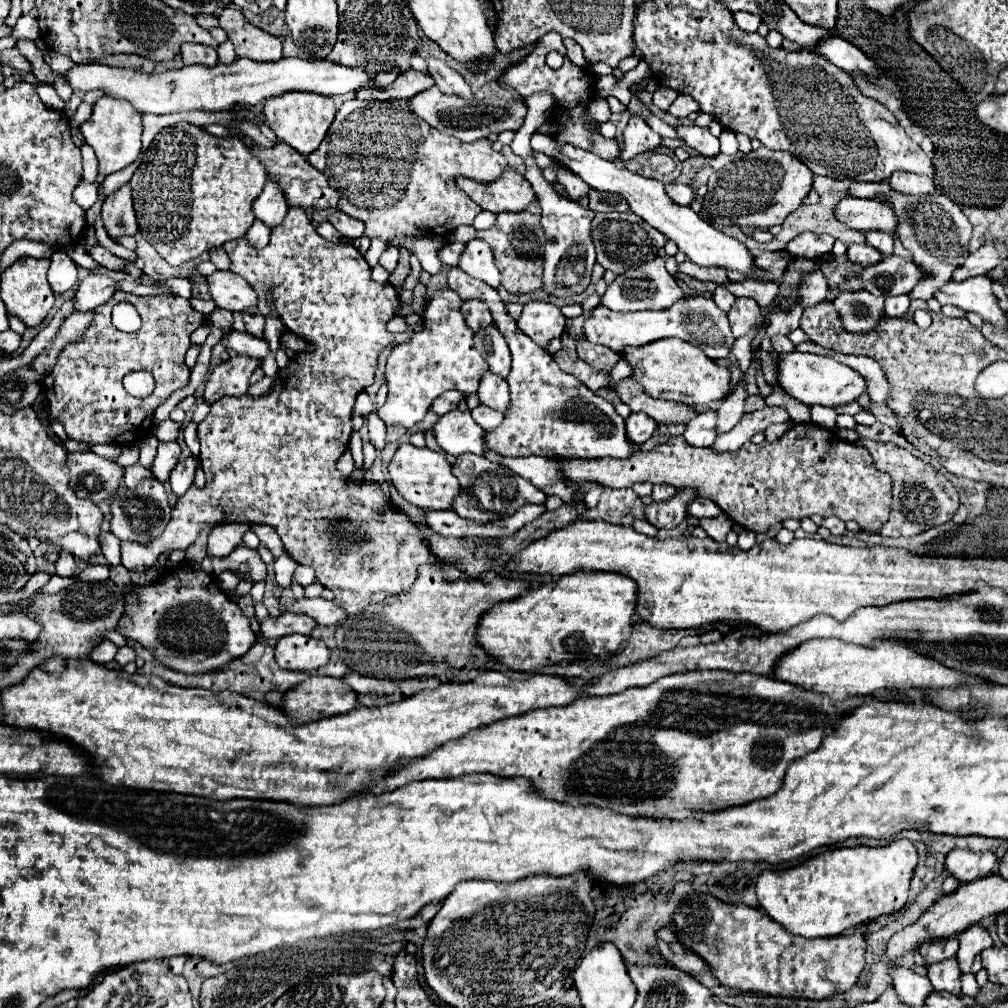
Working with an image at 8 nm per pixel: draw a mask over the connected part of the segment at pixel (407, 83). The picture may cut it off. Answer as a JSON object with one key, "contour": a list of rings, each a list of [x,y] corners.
{"contour":[[[409,70],[405,74],[401,74],[393,84],[389,84],[385,90],[363,89],[356,92],[356,98],[359,100],[409,100],[411,96],[427,90],[429,86],[433,86],[431,76],[417,72],[417,70]]]}

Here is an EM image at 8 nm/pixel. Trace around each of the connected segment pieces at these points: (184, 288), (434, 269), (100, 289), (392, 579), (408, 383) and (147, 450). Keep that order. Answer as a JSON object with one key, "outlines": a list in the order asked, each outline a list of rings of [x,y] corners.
{"outlines":[[[[177,278],[177,280],[167,280],[167,286],[183,298],[191,298],[191,290],[193,290],[193,280],[191,278]]],[[[425,236],[417,242],[413,240],[395,240],[393,246],[405,246],[409,252],[415,252],[419,256],[419,262],[425,272],[429,274],[439,274],[441,272],[441,260],[439,260],[439,250],[445,246],[443,240],[437,236]]],[[[89,274],[77,288],[75,310],[95,310],[97,306],[107,304],[115,292],[115,280],[107,274]]],[[[291,208],[283,220],[283,224],[279,228],[275,228],[275,232],[271,232],[271,240],[265,248],[261,250],[255,250],[247,244],[245,238],[239,238],[239,240],[231,240],[227,244],[223,244],[223,250],[229,254],[231,258],[231,272],[243,276],[255,290],[257,290],[257,296],[259,296],[259,310],[267,316],[269,314],[269,306],[267,306],[267,300],[265,300],[265,294],[267,290],[273,290],[273,296],[275,296],[275,304],[277,304],[277,312],[283,320],[283,324],[297,336],[309,340],[315,350],[313,352],[303,352],[303,354],[297,354],[289,360],[287,368],[285,370],[279,370],[277,374],[277,380],[275,380],[275,386],[273,390],[267,394],[267,396],[261,396],[261,398],[249,398],[247,394],[245,396],[239,396],[239,398],[223,398],[223,400],[217,400],[213,406],[211,406],[211,414],[199,424],[197,432],[199,432],[199,442],[201,442],[201,454],[199,454],[199,462],[201,462],[201,468],[205,472],[205,486],[203,488],[197,488],[197,486],[191,486],[175,504],[175,508],[171,510],[171,520],[165,528],[165,532],[151,540],[151,544],[143,546],[143,544],[135,544],[135,542],[123,542],[121,544],[121,562],[125,568],[129,568],[131,572],[141,572],[145,574],[149,568],[153,568],[159,560],[161,554],[171,554],[173,550],[181,548],[181,550],[187,550],[195,540],[197,536],[201,534],[203,528],[207,526],[219,526],[219,524],[225,524],[225,522],[247,522],[247,524],[269,524],[273,526],[273,530],[279,534],[281,542],[283,542],[283,548],[285,552],[297,562],[297,564],[307,564],[315,570],[317,574],[317,582],[321,582],[325,588],[329,588],[333,594],[335,594],[335,602],[343,604],[347,608],[349,614],[361,614],[369,604],[377,604],[377,602],[383,602],[385,598],[389,596],[397,596],[405,590],[411,588],[411,584],[417,580],[417,568],[423,566],[423,564],[441,564],[441,560],[431,552],[429,544],[425,538],[421,538],[419,534],[419,526],[407,516],[403,514],[397,506],[393,506],[393,502],[385,496],[383,488],[381,488],[381,482],[373,482],[373,480],[351,480],[351,478],[343,478],[343,474],[337,470],[337,460],[341,458],[341,454],[345,452],[345,446],[349,446],[349,436],[351,436],[351,414],[353,414],[353,404],[355,404],[355,398],[359,392],[363,392],[369,384],[373,384],[373,378],[375,378],[375,370],[377,370],[377,358],[379,354],[393,344],[395,340],[395,334],[387,330],[387,322],[395,316],[395,312],[399,310],[399,296],[395,292],[395,288],[387,282],[387,284],[379,284],[371,278],[371,268],[369,264],[365,262],[365,258],[359,254],[359,250],[353,246],[353,244],[347,244],[347,242],[329,242],[325,238],[321,238],[317,234],[317,230],[313,228],[311,220],[307,218],[307,214],[303,210],[295,210]]],[[[441,290],[429,298],[425,310],[425,330],[415,334],[403,344],[393,346],[387,360],[387,400],[377,410],[385,424],[401,424],[405,428],[423,420],[431,402],[445,390],[459,390],[463,394],[477,392],[481,376],[489,370],[487,360],[479,356],[473,344],[473,332],[467,328],[461,316],[461,304],[457,292]]],[[[149,434],[149,436],[147,436],[147,442],[143,442],[143,450],[141,450],[141,466],[151,468],[149,464],[153,464],[153,458],[155,458],[155,454],[157,454],[157,446],[159,446],[159,440],[157,440],[153,434]]]]}

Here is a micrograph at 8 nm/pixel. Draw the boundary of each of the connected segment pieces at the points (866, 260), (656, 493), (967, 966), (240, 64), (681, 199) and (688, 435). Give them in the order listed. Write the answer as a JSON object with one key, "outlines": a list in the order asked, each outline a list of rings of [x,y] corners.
{"outlines":[[[[851,244],[847,248],[847,260],[861,264],[861,266],[871,266],[871,264],[877,264],[879,260],[883,260],[883,254],[875,252],[869,244]]],[[[655,484],[651,498],[653,498],[653,502],[667,502],[669,498],[675,496],[675,492],[677,492],[675,486],[669,486],[669,484]]],[[[975,926],[975,928],[969,928],[967,932],[963,932],[963,936],[959,938],[959,952],[957,952],[961,972],[977,974],[983,968],[981,952],[991,946],[993,946],[993,940],[983,926]]],[[[237,58],[233,64],[215,64],[215,66],[183,66],[177,70],[167,72],[153,72],[145,74],[133,68],[113,68],[105,64],[75,64],[71,70],[63,74],[65,82],[73,88],[73,92],[91,92],[91,90],[103,90],[105,96],[127,100],[135,110],[149,112],[149,114],[171,114],[171,112],[189,112],[189,110],[201,110],[201,112],[229,112],[235,104],[259,104],[267,98],[281,96],[285,92],[315,92],[323,96],[339,96],[347,92],[355,92],[359,86],[371,84],[373,78],[369,78],[361,68],[347,68],[339,64],[329,64],[329,60],[301,60],[301,58],[281,58],[277,62],[259,64],[247,58]]],[[[673,182],[673,184],[667,184],[667,194],[671,196],[671,200],[675,200],[677,204],[683,204],[683,206],[689,206],[695,198],[695,190],[689,186],[689,184],[681,184],[681,182]]],[[[705,410],[687,424],[687,430],[683,438],[691,446],[711,446],[717,438],[717,412],[715,410]]]]}

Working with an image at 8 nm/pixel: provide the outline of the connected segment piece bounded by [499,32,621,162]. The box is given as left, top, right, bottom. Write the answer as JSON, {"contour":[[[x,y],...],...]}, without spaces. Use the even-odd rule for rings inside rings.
{"contour":[[[547,34],[543,36],[537,46],[533,48],[533,52],[529,56],[525,56],[521,62],[517,64],[511,64],[503,70],[501,78],[499,78],[499,84],[509,84],[511,88],[515,88],[523,98],[529,98],[537,92],[549,92],[555,100],[551,112],[549,112],[549,122],[555,122],[559,126],[559,132],[555,134],[555,142],[557,146],[565,146],[565,144],[571,144],[571,146],[577,146],[577,148],[583,148],[583,150],[589,150],[605,160],[617,160],[619,154],[621,154],[621,146],[617,140],[607,140],[601,136],[599,132],[599,122],[597,120],[591,120],[589,118],[589,102],[593,100],[593,96],[597,94],[597,76],[587,72],[585,68],[579,68],[575,66],[569,58],[567,58],[567,50],[561,42],[563,38],[559,34]],[[549,52],[559,52],[563,56],[563,66],[553,70],[547,66],[545,62],[545,56]]]}

